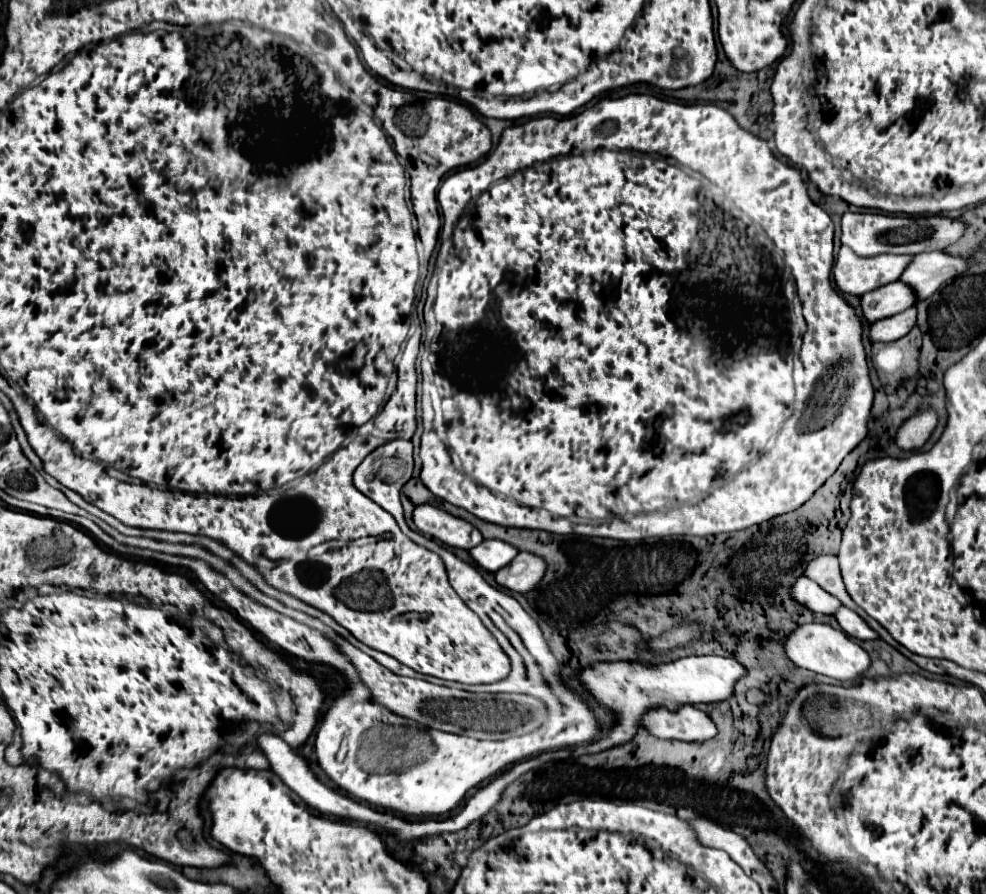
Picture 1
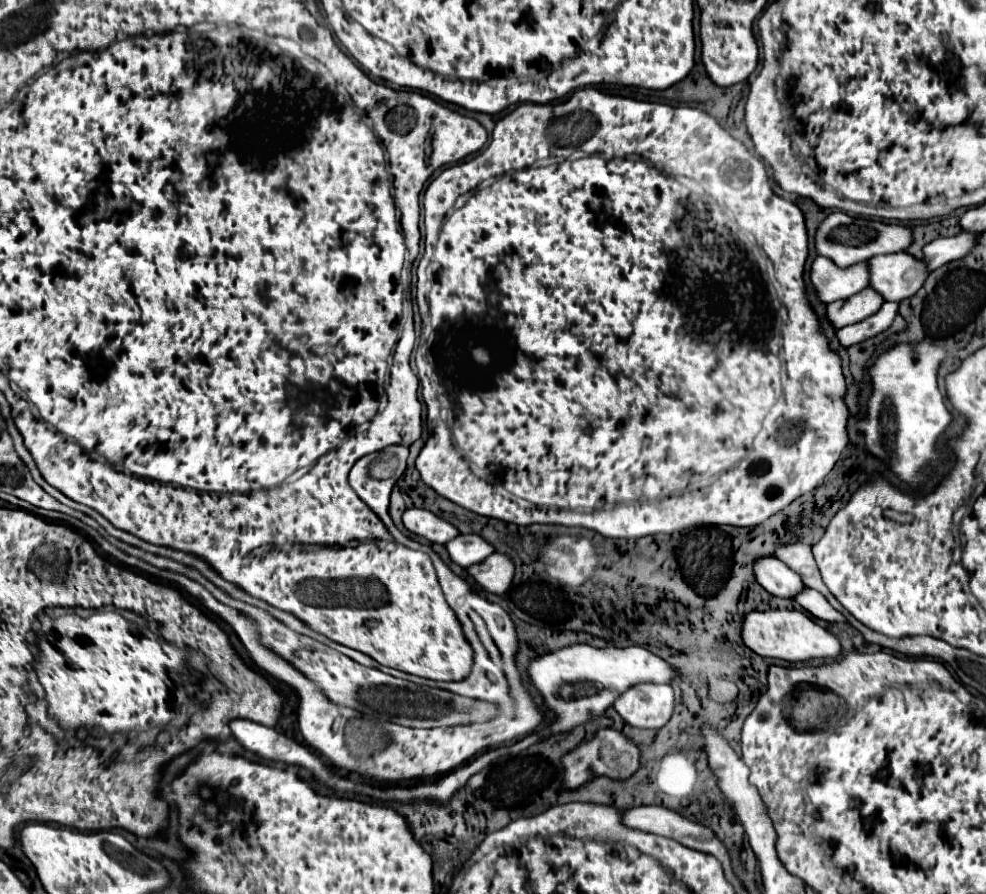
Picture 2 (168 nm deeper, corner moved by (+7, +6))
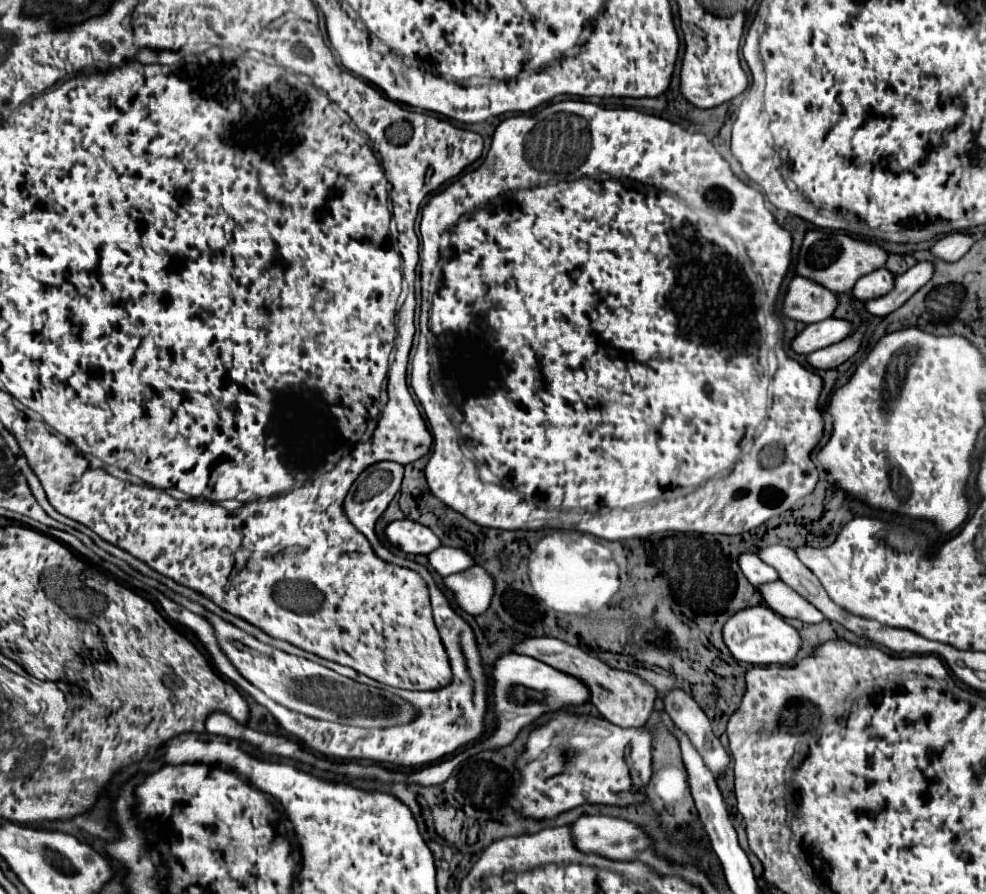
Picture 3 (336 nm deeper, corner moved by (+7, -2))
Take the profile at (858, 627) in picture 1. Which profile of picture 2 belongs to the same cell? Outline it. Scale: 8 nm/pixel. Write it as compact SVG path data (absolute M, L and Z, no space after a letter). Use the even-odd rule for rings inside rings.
M803 589L803 593L797 593L795 597L793 597L807 613L811 613L813 617L817 617L817 619L823 619L823 621L831 621L831 623L835 623L835 621L845 621L845 617L839 613L839 611L835 611L829 603L827 603L827 599L819 593L819 591L815 591L815 589Z

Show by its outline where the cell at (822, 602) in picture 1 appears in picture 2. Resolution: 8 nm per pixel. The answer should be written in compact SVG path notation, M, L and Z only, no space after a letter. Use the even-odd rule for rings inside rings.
M773 555L755 561L755 579L759 579L759 585L771 595L787 599L805 587L801 577Z

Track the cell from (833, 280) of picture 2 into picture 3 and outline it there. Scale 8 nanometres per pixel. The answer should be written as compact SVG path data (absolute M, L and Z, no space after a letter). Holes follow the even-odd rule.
M795 277L789 283L783 313L795 321L803 321L807 325L829 319L839 305L839 295L829 291L807 277Z

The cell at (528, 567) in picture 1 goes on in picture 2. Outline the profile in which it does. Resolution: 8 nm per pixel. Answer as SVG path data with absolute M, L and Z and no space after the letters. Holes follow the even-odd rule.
M493 553L485 561L467 567L467 573L473 577L475 585L481 587L481 591L503 595L513 581L515 567L507 555Z

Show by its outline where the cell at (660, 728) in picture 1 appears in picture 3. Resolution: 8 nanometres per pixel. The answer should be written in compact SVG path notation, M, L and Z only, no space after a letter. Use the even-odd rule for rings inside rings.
M537 637L537 639L521 641L521 645L515 649L515 653L537 657L543 663L553 665L555 669L563 669L571 675L577 675L581 681L587 681L587 685L591 687L591 703L599 709L599 713L607 721L611 721L619 727L643 727L643 725L647 725L647 721L651 719L651 715L655 711L655 701L659 699L659 691L649 681L645 681L643 677L639 677L631 671L609 667L607 663L589 655L587 651L583 651L577 645L569 645L561 639Z

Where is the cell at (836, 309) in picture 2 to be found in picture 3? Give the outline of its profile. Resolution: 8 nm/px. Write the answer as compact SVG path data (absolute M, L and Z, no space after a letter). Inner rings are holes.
M829 317L825 321L807 325L793 341L791 341L791 349L795 353L813 353L817 349L823 349L831 343L837 343L841 339L845 339L851 333L853 325L845 319L837 319L837 317Z

